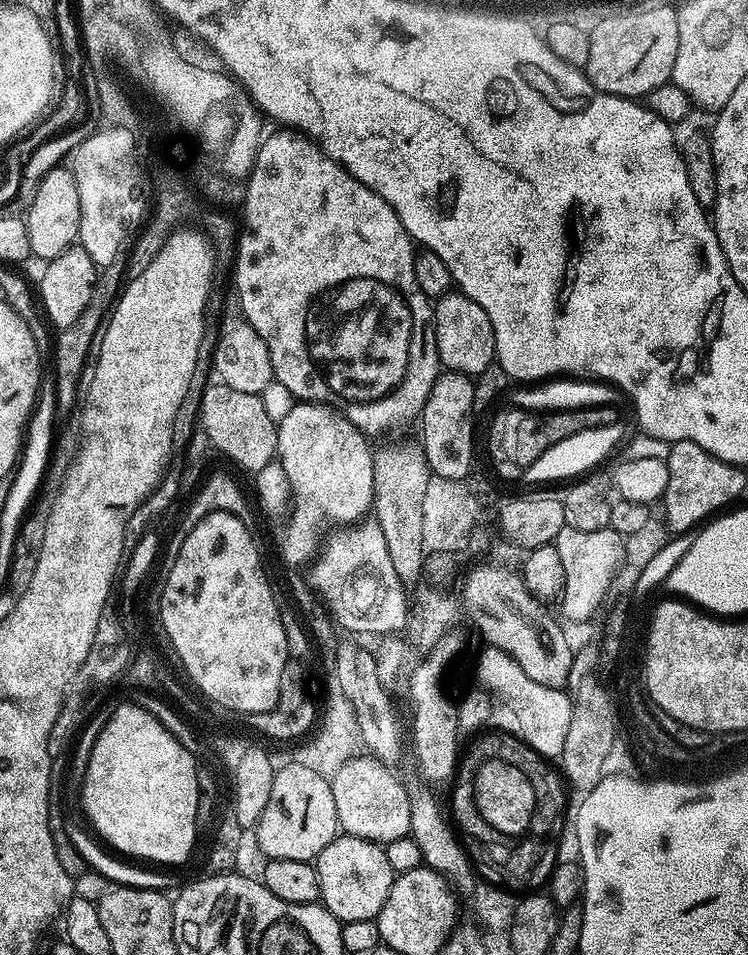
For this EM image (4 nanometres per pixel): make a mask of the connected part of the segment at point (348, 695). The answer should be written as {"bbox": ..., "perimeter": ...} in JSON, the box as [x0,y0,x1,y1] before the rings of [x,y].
{"bbox":[332,643,400,762],"perimeter":[[[343,643],[334,648],[334,654],[336,661],[332,664],[332,672],[336,675],[337,686],[340,687],[339,695],[348,701],[357,715],[364,748],[378,760],[393,762],[400,754],[400,728],[392,714],[389,691],[378,678],[373,649],[357,643]]]}

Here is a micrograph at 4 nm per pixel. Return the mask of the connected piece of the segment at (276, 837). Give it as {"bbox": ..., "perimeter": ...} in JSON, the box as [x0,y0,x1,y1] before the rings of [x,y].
{"bbox":[255,762,338,861],"perimeter":[[[293,762],[279,765],[270,786],[270,799],[262,810],[255,831],[261,850],[268,860],[315,861],[322,850],[338,835],[338,810],[334,810],[332,781],[327,775],[298,766]]]}

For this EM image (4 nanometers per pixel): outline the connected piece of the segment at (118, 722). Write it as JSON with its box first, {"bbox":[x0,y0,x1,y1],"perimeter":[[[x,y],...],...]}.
{"bbox":[84,708,196,866],"perimeter":[[[120,708],[120,712],[114,712],[110,722],[97,732],[100,733],[97,734],[96,741],[92,744],[92,753],[88,756],[88,769],[84,772],[84,812],[92,819],[93,826],[100,831],[99,839],[101,841],[109,840],[117,848],[117,850],[115,849],[117,853],[125,852],[125,854],[120,854],[128,858],[141,856],[144,859],[141,861],[157,860],[160,863],[157,865],[160,866],[168,866],[172,860],[180,860],[180,856],[184,856],[184,852],[188,852],[188,844],[192,844],[192,812],[196,812],[196,780],[192,780],[192,760],[188,760],[188,756],[184,756],[182,749],[176,748],[174,741],[168,740],[168,736],[164,736],[164,728],[160,728],[160,724],[156,724],[156,720],[148,720],[148,716],[144,716],[144,712],[136,712],[136,708]]]}

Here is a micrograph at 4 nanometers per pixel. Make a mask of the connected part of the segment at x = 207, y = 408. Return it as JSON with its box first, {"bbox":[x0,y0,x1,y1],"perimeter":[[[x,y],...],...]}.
{"bbox":[198,384,277,474],"perimeter":[[[209,384],[202,394],[198,424],[208,435],[208,443],[215,451],[217,448],[222,455],[229,456],[249,474],[261,472],[277,459],[277,421],[266,414],[266,406],[262,406],[259,395],[232,390],[229,386]]]}

